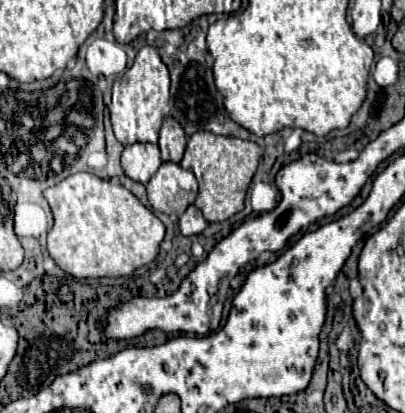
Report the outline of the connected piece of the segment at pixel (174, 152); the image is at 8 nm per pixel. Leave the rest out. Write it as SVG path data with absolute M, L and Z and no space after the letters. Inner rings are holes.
M167 117L163 121L161 133L159 133L159 149L161 149L161 159L163 161L173 161L179 163L187 145L187 135L183 127L179 125L177 119Z

